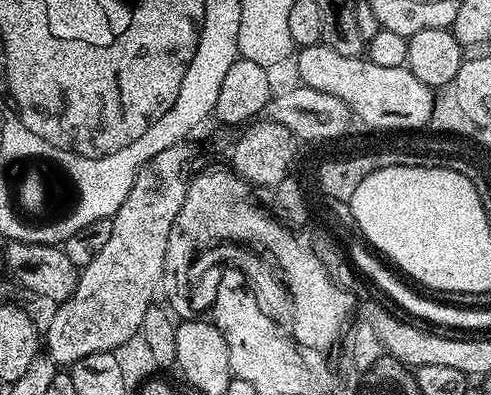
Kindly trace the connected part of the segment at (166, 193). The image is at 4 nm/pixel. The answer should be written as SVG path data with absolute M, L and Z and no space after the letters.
M157 157L141 166L126 200L111 217L111 235L105 248L79 271L80 278L74 294L53 309L55 312L47 328L44 328L45 353L58 366L71 366L90 354L117 351L116 348L137 337L146 310L152 306L152 296L163 279L166 243L169 242L174 218L185 202L186 190L192 177L191 168L190 159L168 163Z

